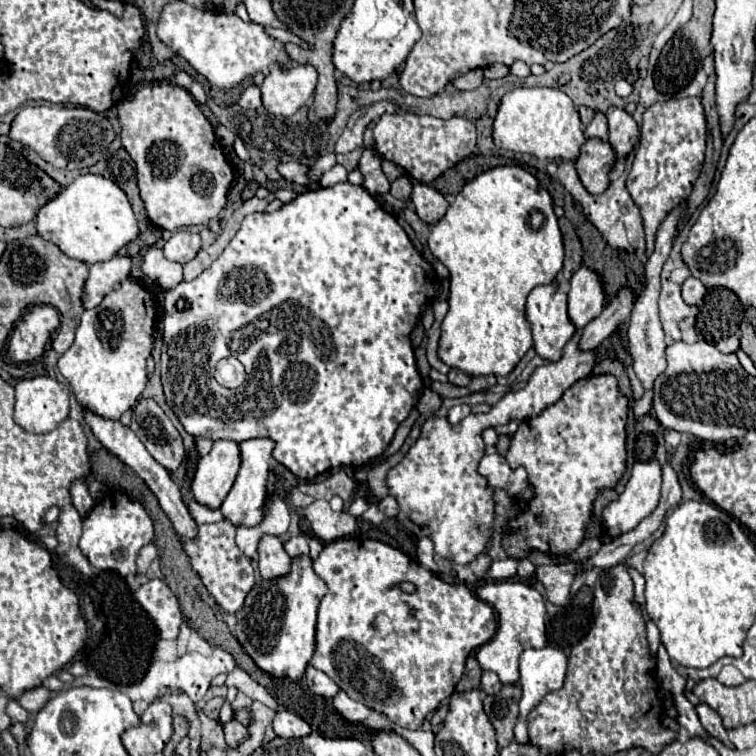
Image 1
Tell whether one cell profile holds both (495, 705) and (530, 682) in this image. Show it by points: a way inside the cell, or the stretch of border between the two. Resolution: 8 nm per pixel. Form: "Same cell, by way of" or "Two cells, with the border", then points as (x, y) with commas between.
Two cells, with the border (514, 741), (514, 729), (520, 712), (519, 700), (522, 696), (521, 687), (518, 684)

